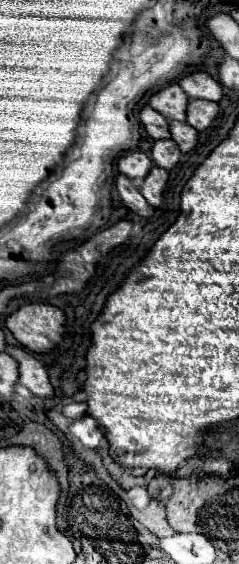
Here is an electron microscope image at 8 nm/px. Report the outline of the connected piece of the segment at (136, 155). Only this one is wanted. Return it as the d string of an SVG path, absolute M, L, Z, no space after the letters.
M129 150L117 160L117 170L129 178L143 178L151 168L151 160L141 150Z

